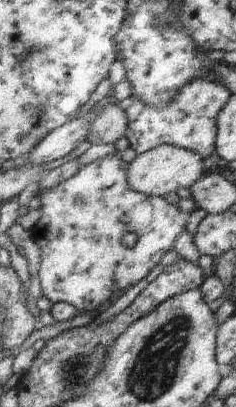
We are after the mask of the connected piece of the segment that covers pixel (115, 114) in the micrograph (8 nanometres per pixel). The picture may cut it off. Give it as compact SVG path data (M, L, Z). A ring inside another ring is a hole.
M117 102L111 103L101 111L101 115L89 127L89 142L92 145L115 144L126 137L129 129L129 115Z

